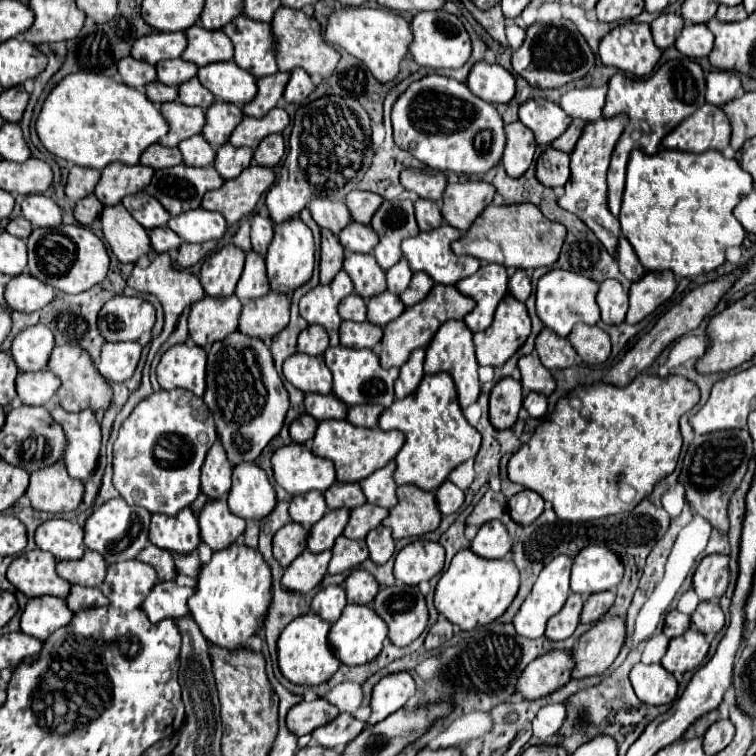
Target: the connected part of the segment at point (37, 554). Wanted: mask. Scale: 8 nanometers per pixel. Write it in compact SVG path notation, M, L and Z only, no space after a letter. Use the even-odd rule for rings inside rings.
M41 549L17 555L7 569L7 581L25 597L55 595L65 599L71 589L71 583L55 573L55 557Z

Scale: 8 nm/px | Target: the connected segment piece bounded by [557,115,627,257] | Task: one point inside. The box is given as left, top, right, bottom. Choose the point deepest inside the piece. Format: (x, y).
(585, 195)

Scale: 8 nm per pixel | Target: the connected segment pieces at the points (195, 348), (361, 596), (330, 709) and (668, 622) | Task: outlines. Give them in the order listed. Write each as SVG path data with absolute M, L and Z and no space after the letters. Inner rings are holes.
M193 343L169 347L157 365L157 381L163 389L185 387L201 397L205 391L205 349Z
M353 569L351 575L345 579L343 589L347 593L347 601L355 605L367 605L373 601L377 593L377 581L371 573L363 569Z
M313 699L311 703L303 701L289 709L287 729L297 737L309 735L313 729L333 721L337 713L339 711L335 709L335 705L331 705L327 699Z
M669 611L667 617L665 617L663 633L671 639L671 637L677 637L677 635L683 635L689 629L689 625L691 625L689 615L679 613L679 611Z

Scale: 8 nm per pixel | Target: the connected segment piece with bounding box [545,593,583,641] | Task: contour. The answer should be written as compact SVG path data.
M571 593L567 603L563 605L563 609L555 617L549 619L545 635L551 641L561 641L561 639L571 637L577 623L579 623L581 609L583 609L583 597L579 597L579 593Z

